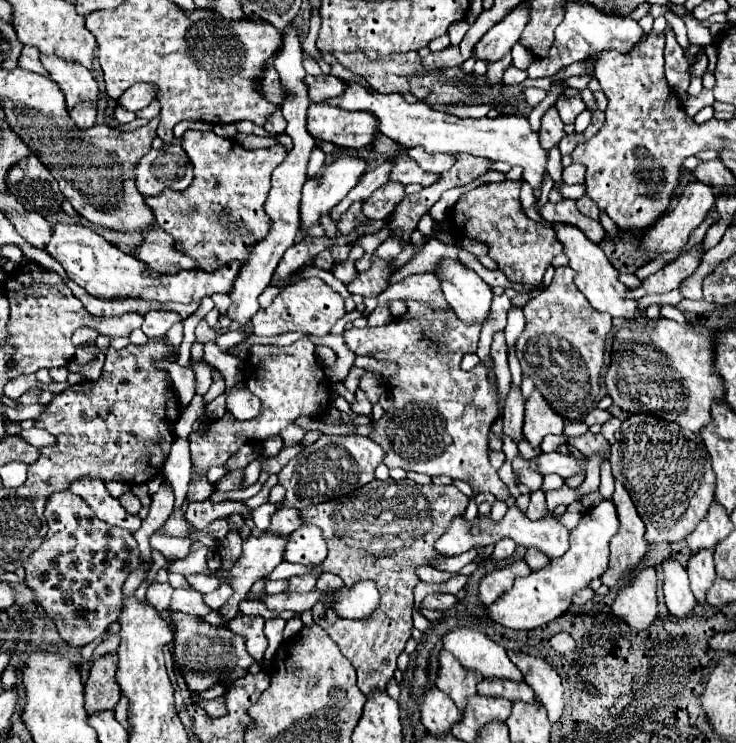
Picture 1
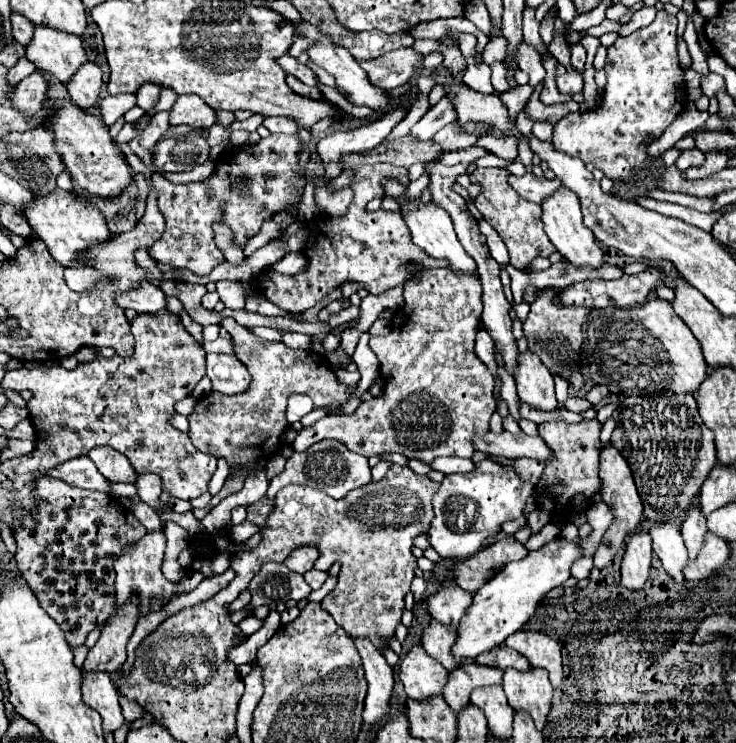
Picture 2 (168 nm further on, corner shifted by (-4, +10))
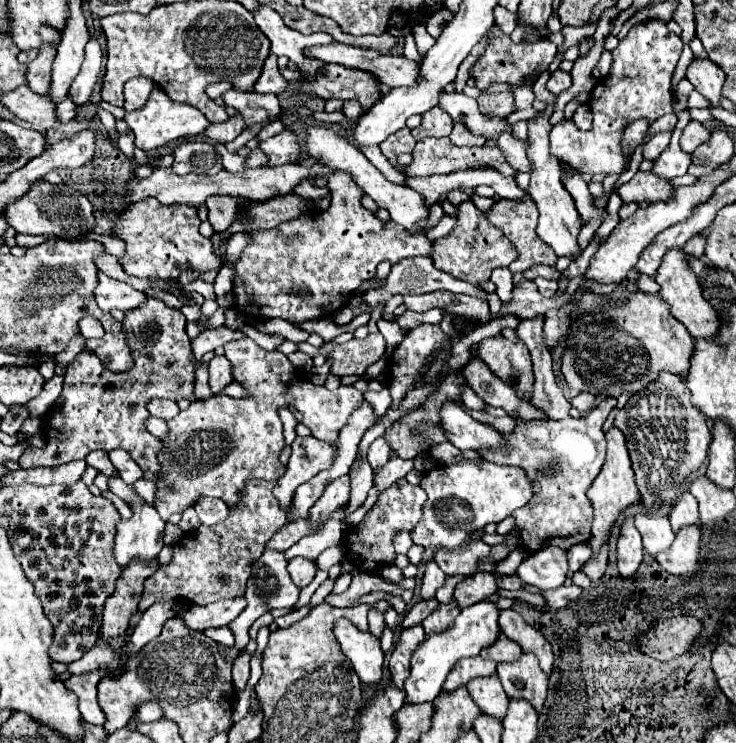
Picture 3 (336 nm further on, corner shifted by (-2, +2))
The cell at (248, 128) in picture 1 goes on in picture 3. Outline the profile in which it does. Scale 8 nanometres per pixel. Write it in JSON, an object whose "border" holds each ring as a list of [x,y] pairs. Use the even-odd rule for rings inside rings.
{"border":[[[218,143],[214,146],[222,159],[224,169],[230,172],[241,172],[246,169],[244,165],[245,159],[238,154],[230,153],[224,144]]]}

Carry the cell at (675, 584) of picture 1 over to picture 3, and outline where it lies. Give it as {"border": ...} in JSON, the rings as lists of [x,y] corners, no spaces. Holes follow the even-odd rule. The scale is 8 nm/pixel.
{"border":[[[639,514],[635,516],[635,526],[643,536],[643,546],[651,556],[657,556],[665,548],[671,548],[675,540],[675,532],[671,530],[667,516]]]}

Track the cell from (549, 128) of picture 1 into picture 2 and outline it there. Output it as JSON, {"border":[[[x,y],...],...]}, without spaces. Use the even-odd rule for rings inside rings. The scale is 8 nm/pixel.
{"border":[[[523,40],[523,44],[519,44],[519,48],[515,50],[515,60],[519,62],[519,68],[523,70],[523,72],[527,72],[529,74],[529,84],[535,88],[539,82],[543,82],[543,78],[545,78],[545,68],[543,68],[543,64],[541,64],[541,54],[533,48],[533,46],[529,46],[525,40]]]}

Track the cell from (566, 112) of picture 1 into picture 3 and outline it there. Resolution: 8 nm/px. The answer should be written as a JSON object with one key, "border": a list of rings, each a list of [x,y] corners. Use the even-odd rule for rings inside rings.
{"border":[[[555,70],[553,74],[551,74],[551,78],[549,78],[549,82],[547,82],[547,88],[553,92],[553,94],[563,94],[565,90],[569,90],[569,86],[573,84],[573,78],[571,78],[571,74],[567,74],[567,72],[561,72],[561,70]]]}

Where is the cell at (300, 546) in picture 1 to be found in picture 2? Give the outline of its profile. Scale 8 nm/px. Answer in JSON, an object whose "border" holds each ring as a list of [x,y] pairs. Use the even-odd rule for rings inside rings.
{"border":[[[303,546],[303,548],[297,548],[289,554],[289,558],[285,560],[285,566],[291,568],[293,572],[305,574],[307,570],[313,568],[313,562],[317,560],[317,556],[319,556],[319,552],[315,552],[315,548]]]}

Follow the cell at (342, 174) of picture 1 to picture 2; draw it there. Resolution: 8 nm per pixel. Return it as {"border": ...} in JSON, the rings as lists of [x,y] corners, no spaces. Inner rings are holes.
{"border":[[[399,104],[399,108],[391,108],[391,112],[385,112],[379,120],[359,126],[355,130],[345,130],[345,132],[333,132],[325,138],[319,140],[317,144],[317,154],[325,164],[325,176],[327,180],[335,178],[341,174],[341,156],[349,152],[361,152],[361,150],[371,150],[373,146],[381,144],[389,132],[405,118],[407,106]]]}

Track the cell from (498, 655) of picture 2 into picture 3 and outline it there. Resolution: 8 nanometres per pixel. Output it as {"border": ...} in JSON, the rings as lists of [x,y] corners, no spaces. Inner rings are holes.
{"border":[[[501,634],[501,640],[497,640],[493,648],[487,648],[483,656],[495,662],[515,662],[521,658],[521,648],[517,648],[517,644],[513,644],[505,634]]]}

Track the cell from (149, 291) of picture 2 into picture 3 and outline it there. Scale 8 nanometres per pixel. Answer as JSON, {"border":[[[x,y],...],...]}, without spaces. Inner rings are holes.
{"border":[[[99,272],[99,286],[95,288],[95,298],[103,312],[111,312],[111,310],[129,312],[139,308],[147,300],[143,292],[135,290],[133,286],[125,282],[117,282],[105,276],[103,272]]]}

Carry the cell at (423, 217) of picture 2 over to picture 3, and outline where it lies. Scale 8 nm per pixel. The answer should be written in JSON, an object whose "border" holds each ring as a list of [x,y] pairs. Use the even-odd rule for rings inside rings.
{"border":[[[309,126],[307,128],[307,152],[311,156],[317,156],[321,164],[327,164],[335,170],[345,170],[345,172],[351,172],[353,180],[357,182],[357,186],[369,194],[379,208],[387,208],[389,214],[391,214],[391,220],[397,222],[397,224],[403,224],[403,228],[409,232],[409,234],[425,234],[429,228],[423,228],[421,222],[425,222],[429,218],[429,206],[425,204],[425,198],[415,192],[413,188],[409,186],[399,186],[399,184],[393,184],[389,182],[365,156],[359,148],[353,148],[347,138],[341,138],[337,136],[331,128],[325,128],[325,126]]]}

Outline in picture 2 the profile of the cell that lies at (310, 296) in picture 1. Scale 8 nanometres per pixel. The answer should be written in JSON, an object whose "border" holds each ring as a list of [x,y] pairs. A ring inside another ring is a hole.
{"border":[[[373,164],[373,166],[355,166],[353,168],[353,202],[347,208],[347,212],[341,218],[315,218],[309,222],[311,236],[307,240],[307,246],[303,248],[303,254],[307,256],[309,264],[303,272],[295,276],[279,274],[273,270],[261,270],[257,274],[257,288],[259,292],[287,312],[305,312],[313,308],[325,294],[335,290],[339,282],[353,280],[363,284],[371,294],[381,294],[393,286],[405,284],[407,272],[405,264],[419,262],[423,268],[447,268],[443,260],[435,260],[427,256],[421,248],[415,248],[411,240],[411,232],[407,224],[403,224],[403,218],[399,212],[387,212],[387,210],[375,210],[369,212],[367,204],[375,196],[385,196],[381,180],[383,178],[397,178],[407,182],[407,168],[397,168],[389,164]]]}

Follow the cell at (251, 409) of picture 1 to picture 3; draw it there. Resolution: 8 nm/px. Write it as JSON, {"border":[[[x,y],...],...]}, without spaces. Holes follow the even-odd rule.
{"border":[[[215,356],[209,366],[209,388],[213,394],[223,392],[223,388],[227,388],[229,384],[233,384],[233,364],[225,358],[225,356]]]}

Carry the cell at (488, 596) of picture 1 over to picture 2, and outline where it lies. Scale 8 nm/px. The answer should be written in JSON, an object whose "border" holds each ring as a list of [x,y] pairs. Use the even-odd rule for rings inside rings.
{"border":[[[507,536],[503,540],[497,540],[495,544],[479,550],[475,556],[465,558],[451,566],[455,574],[455,582],[469,592],[477,592],[491,576],[493,570],[511,562],[521,560],[527,556],[527,548],[519,544],[513,536]]]}

